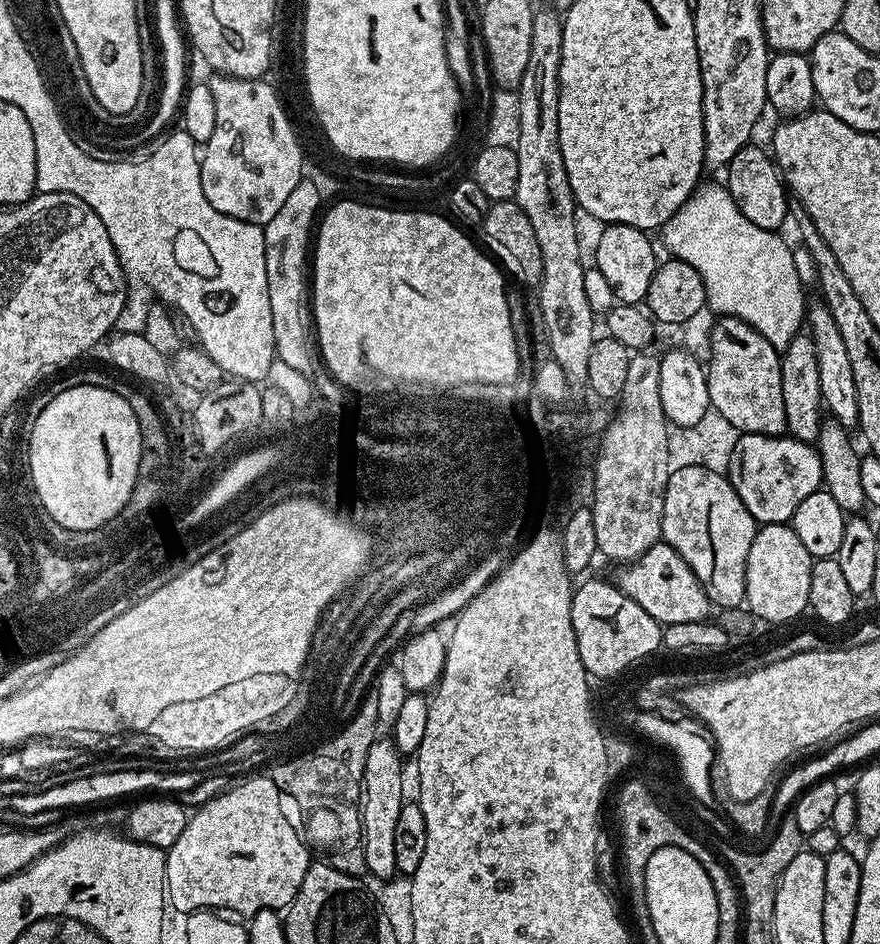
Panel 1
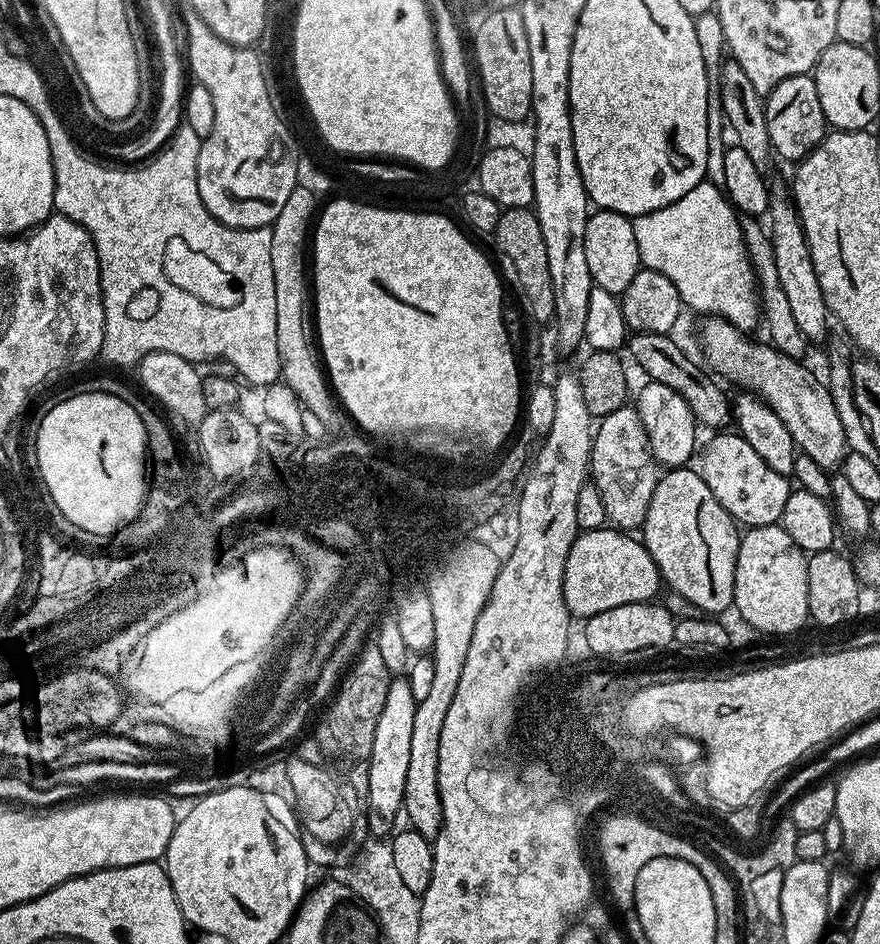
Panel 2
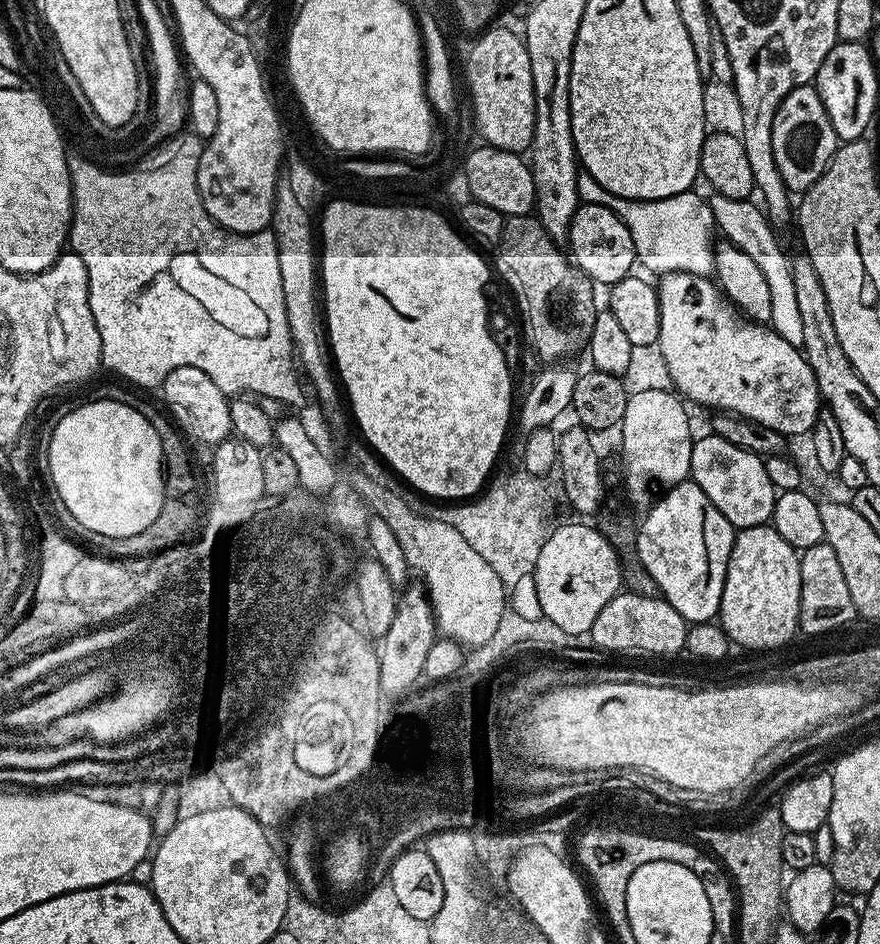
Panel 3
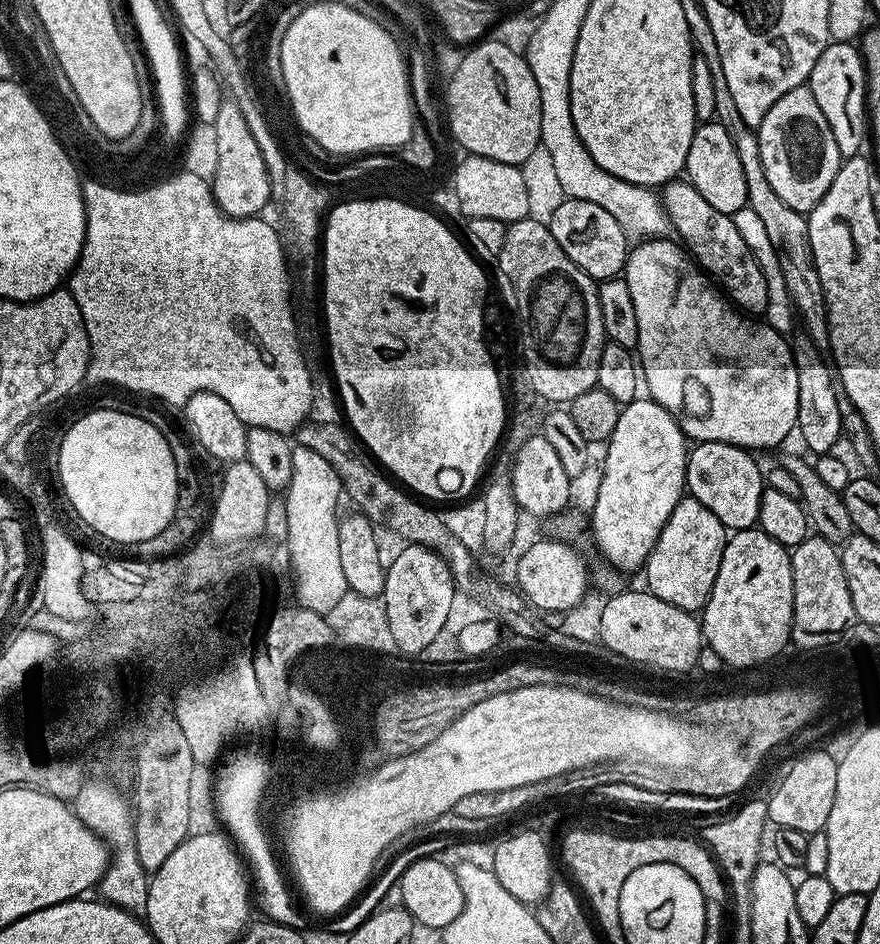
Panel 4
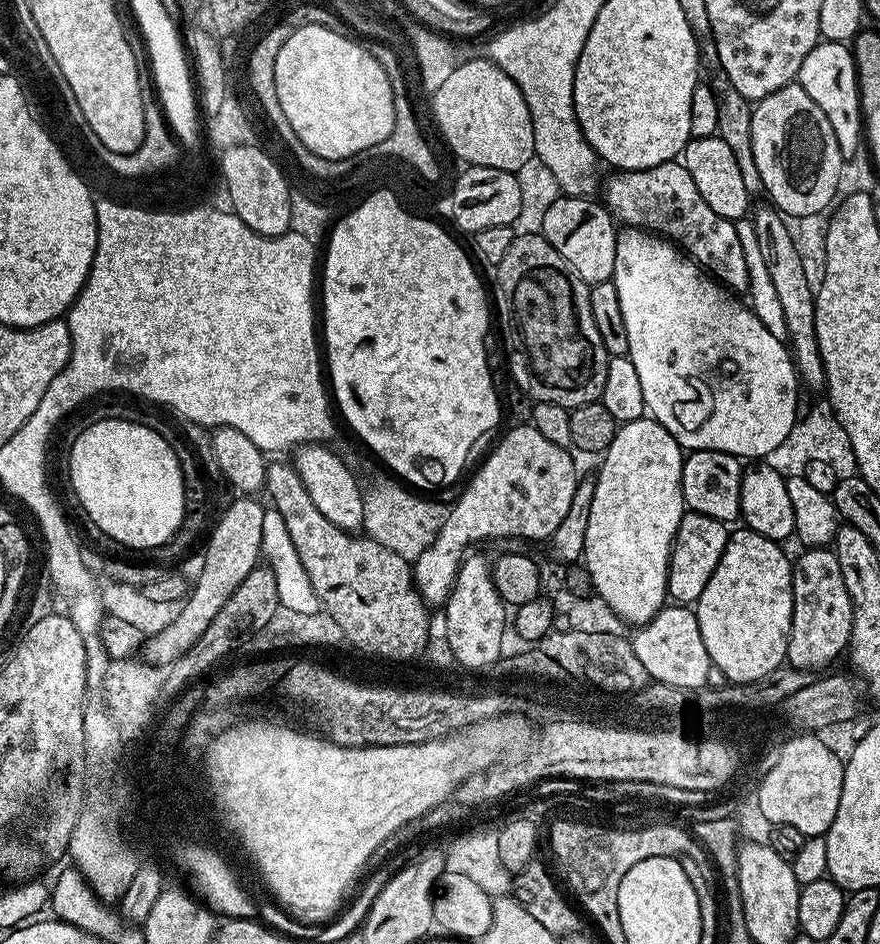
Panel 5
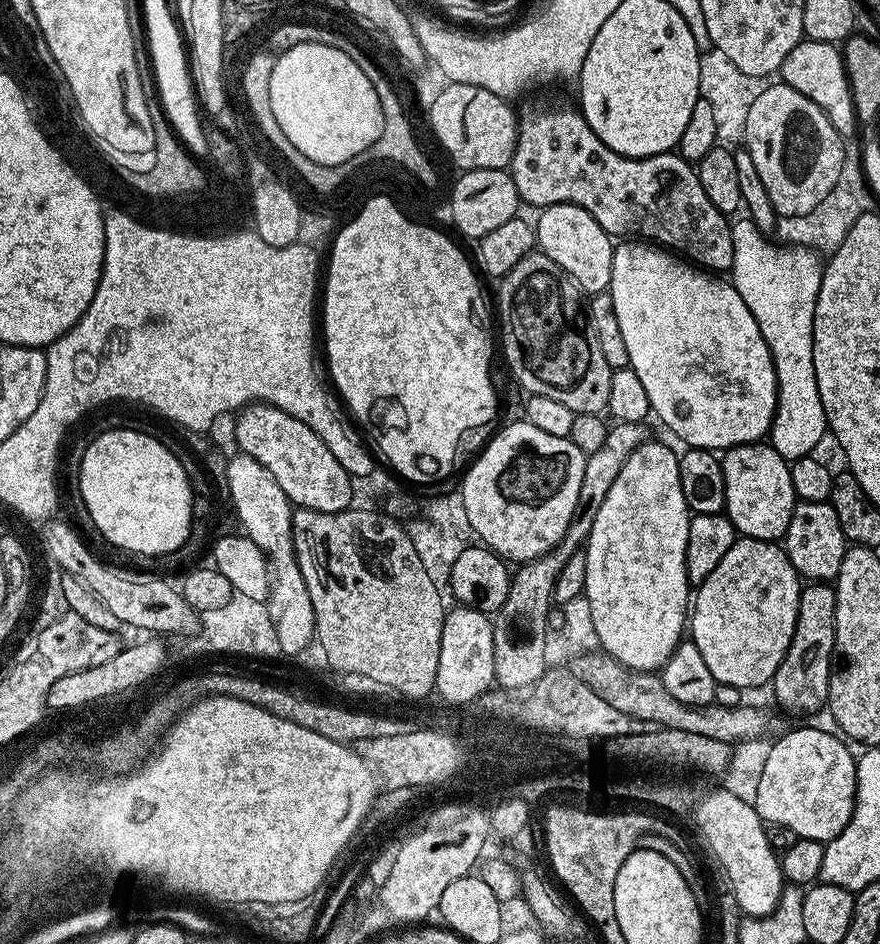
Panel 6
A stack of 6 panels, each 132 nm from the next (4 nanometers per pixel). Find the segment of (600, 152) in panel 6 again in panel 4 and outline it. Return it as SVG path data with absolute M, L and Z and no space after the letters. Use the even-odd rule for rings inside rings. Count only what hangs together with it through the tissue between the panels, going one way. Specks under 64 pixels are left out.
M684 178L663 185L659 198L671 231L677 232L675 235L682 241L693 261L719 285L723 295L745 313L767 313L766 278L762 278L762 270L754 254L750 254L750 246L746 246L735 219L714 210L714 206L710 206L710 202L706 202L706 198L702 198L702 194L698 194L698 190L694 190L694 186Z

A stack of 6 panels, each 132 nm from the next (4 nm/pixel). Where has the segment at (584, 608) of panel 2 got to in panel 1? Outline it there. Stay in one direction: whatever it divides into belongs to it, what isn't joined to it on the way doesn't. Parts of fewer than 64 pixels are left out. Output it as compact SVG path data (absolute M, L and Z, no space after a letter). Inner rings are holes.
M663 542L656 544L646 554L642 554L640 560L629 563L625 568L628 569L621 574L620 580L618 579L619 588L631 600L638 602L638 606L642 606L642 610L646 610L646 614L650 614L650 618L654 618L662 626L677 624L678 622L707 621L709 619L710 601L707 594L704 593L704 587L698 582L694 570L690 570L690 566L686 566L686 562L670 545Z

